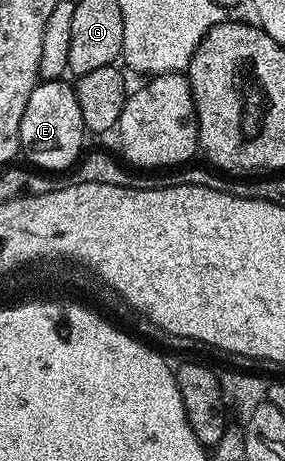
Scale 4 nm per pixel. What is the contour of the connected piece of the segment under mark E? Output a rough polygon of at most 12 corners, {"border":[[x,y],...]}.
{"border":[[39,81],[18,145],[42,172],[73,167],[88,131],[73,85]]}

